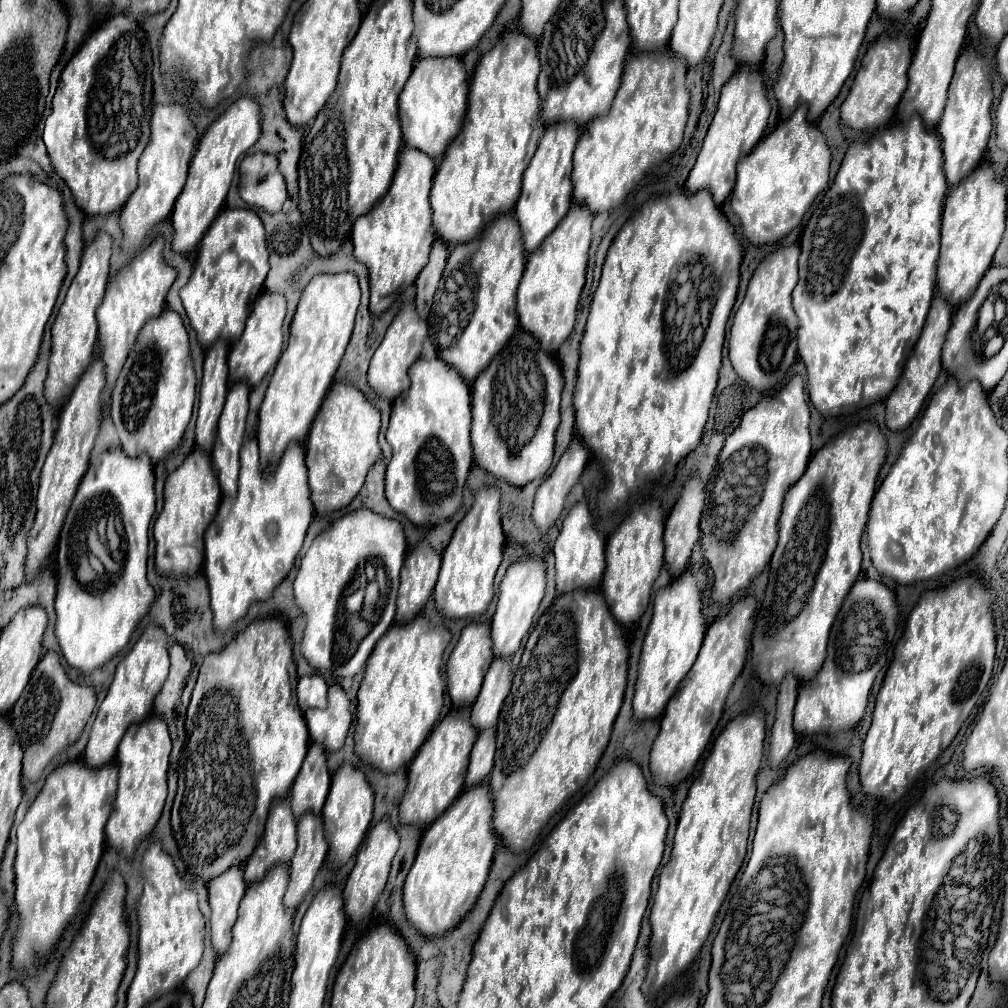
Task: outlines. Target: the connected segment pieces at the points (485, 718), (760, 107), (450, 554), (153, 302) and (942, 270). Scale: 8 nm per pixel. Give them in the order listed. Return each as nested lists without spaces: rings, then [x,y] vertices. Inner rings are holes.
[[[496,658],[484,678],[484,686],[480,690],[480,696],[478,696],[476,704],[472,706],[470,720],[476,730],[486,730],[486,728],[496,726],[504,698],[510,692],[510,686],[512,686],[510,660]]]
[[[740,66],[740,70],[722,88],[718,110],[714,114],[714,120],[708,128],[708,134],[704,138],[698,160],[686,182],[688,194],[696,194],[698,190],[708,188],[712,192],[712,198],[716,200],[716,204],[722,206],[722,202],[730,196],[730,192],[734,188],[738,160],[748,156],[752,152],[752,148],[760,142],[764,128],[768,124],[768,116],[770,116],[770,102],[766,98],[764,76],[762,76],[760,68]]]
[[[480,488],[474,496],[474,504],[456,526],[456,532],[442,554],[442,568],[438,584],[434,588],[436,608],[446,618],[470,618],[480,616],[488,610],[494,598],[494,576],[502,562],[504,532],[500,524],[500,490]]]
[[[156,238],[150,246],[146,246],[126,268],[122,268],[118,272],[118,276],[114,280],[110,280],[106,294],[104,294],[104,302],[100,304],[96,318],[98,318],[98,352],[102,356],[102,362],[106,366],[106,386],[102,392],[102,402],[104,402],[104,410],[102,410],[102,428],[100,428],[100,436],[96,440],[96,448],[94,448],[94,460],[98,458],[100,452],[108,450],[108,448],[116,448],[120,446],[118,434],[114,430],[112,418],[110,418],[110,396],[112,396],[112,388],[116,384],[116,378],[120,376],[120,368],[124,366],[124,360],[128,358],[128,352],[132,348],[132,344],[136,342],[136,336],[140,332],[140,328],[150,320],[160,316],[160,312],[164,310],[164,298],[168,288],[174,284],[176,280],[176,270],[172,270],[162,256],[162,246],[164,240]]]
[[[980,164],[948,196],[942,214],[942,248],[936,266],[936,288],[952,304],[960,306],[990,268],[1004,234],[1006,188],[994,180],[992,164]]]

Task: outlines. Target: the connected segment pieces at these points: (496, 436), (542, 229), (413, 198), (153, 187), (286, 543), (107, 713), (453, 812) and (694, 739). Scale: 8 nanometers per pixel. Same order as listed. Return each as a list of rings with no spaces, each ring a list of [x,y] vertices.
[[[524,330],[516,332],[514,338],[496,354],[492,364],[476,378],[472,388],[472,448],[474,462],[506,480],[512,486],[526,486],[538,476],[544,476],[554,458],[554,432],[560,424],[560,394],[562,394],[562,372],[550,354],[546,354],[538,342]]]
[[[558,122],[546,128],[544,136],[540,138],[538,150],[524,172],[522,194],[516,204],[516,218],[522,228],[522,240],[526,252],[534,252],[542,240],[558,226],[558,222],[570,210],[572,198],[572,154],[578,142],[578,128],[574,122]]]
[[[404,146],[392,186],[366,216],[360,216],[352,228],[354,256],[368,266],[370,272],[370,312],[380,316],[394,302],[402,286],[414,284],[420,270],[426,266],[436,232],[432,226],[432,210],[428,194],[436,164],[424,152]]]
[[[156,104],[154,112],[152,112],[150,128],[152,128],[150,142],[138,162],[138,174],[140,174],[138,188],[134,190],[134,194],[128,198],[126,206],[120,212],[120,226],[124,232],[124,240],[122,240],[124,252],[140,250],[148,232],[172,214],[174,202],[186,184],[188,166],[190,166],[190,160],[194,154],[196,130],[194,130],[194,124],[188,118],[184,106]]]
[[[248,438],[240,450],[238,496],[234,500],[222,500],[204,536],[204,574],[210,586],[216,632],[226,632],[234,622],[242,620],[252,602],[272,596],[294,566],[312,514],[304,448],[290,444],[274,470],[260,470],[258,442],[256,438]]]
[[[150,626],[144,630],[140,640],[134,644],[134,648],[126,654],[126,658],[118,664],[114,680],[110,684],[110,690],[100,704],[98,716],[92,724],[90,740],[86,746],[84,760],[88,768],[102,768],[104,764],[110,764],[116,756],[116,748],[126,732],[126,728],[134,722],[144,722],[152,712],[152,700],[156,698],[156,692],[160,692],[166,676],[168,676],[168,650],[166,650],[166,634],[158,626]]]
[[[478,784],[464,790],[448,812],[444,812],[444,816],[426,830],[416,862],[406,876],[406,918],[424,938],[444,936],[468,914],[484,888],[494,850],[496,834],[492,830],[490,788],[486,784]]]
[[[748,596],[736,602],[726,616],[714,620],[712,626],[708,628],[702,650],[694,662],[694,668],[686,674],[686,678],[680,682],[678,692],[668,702],[660,734],[652,744],[650,770],[652,774],[656,774],[658,784],[676,786],[682,780],[686,780],[694,770],[698,758],[706,750],[706,744],[710,742],[710,736],[720,720],[726,696],[734,680],[742,672],[748,654],[748,642],[754,628],[754,610],[756,600]]]

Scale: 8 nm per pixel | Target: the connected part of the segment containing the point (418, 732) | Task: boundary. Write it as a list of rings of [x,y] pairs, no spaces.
[[[418,616],[408,624],[394,624],[378,640],[358,690],[354,750],[360,760],[386,774],[412,762],[442,710],[444,678],[440,664],[448,640],[450,634],[444,628],[432,626],[424,616]]]

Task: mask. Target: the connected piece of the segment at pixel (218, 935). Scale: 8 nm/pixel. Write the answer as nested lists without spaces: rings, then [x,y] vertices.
[[[242,866],[230,868],[228,872],[220,874],[216,880],[210,882],[208,886],[208,896],[210,896],[210,924],[212,924],[212,946],[222,956],[230,942],[232,942],[232,926],[238,916],[238,904],[246,892],[246,884],[242,878]]]

